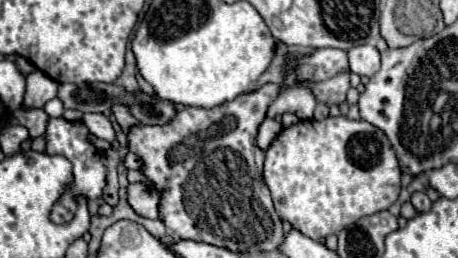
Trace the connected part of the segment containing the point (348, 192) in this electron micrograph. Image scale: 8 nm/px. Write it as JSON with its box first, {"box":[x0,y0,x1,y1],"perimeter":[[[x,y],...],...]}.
{"box":[264,115,402,241],"perimeter":[[[342,115],[326,117],[322,121],[304,119],[292,127],[284,127],[266,149],[264,161],[264,181],[272,193],[278,215],[282,221],[288,221],[294,229],[306,237],[312,237],[314,241],[326,239],[328,235],[338,235],[360,217],[388,209],[400,195],[400,177],[402,173],[398,159],[386,135],[362,119],[350,121]]]}

